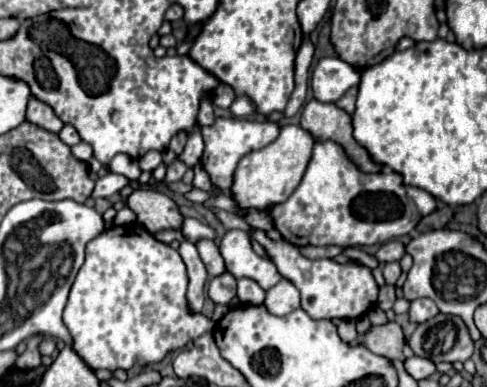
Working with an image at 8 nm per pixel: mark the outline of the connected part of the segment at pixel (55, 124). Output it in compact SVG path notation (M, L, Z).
M32 97L28 101L26 121L34 123L46 131L52 131L52 133L58 133L64 127L64 123L60 119L56 119L56 115L52 115L52 109L46 103L40 103L36 97Z

